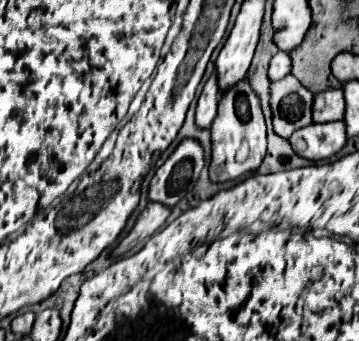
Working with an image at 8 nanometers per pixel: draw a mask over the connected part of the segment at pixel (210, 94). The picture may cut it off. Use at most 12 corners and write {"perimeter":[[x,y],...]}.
{"perimeter":[[217,80],[205,84],[197,110],[195,126],[209,128],[217,114]]}

